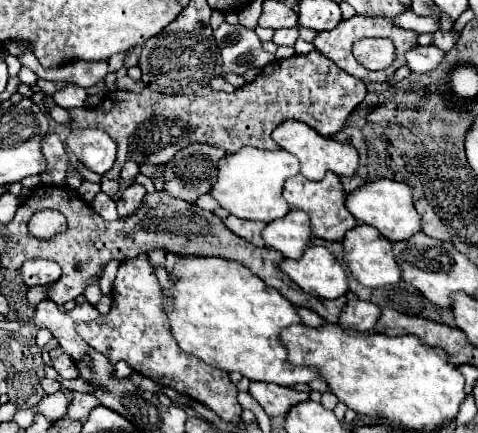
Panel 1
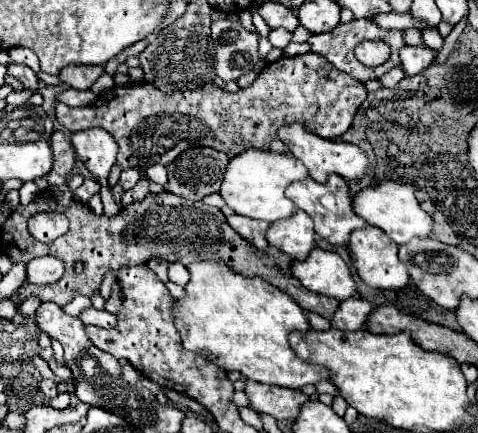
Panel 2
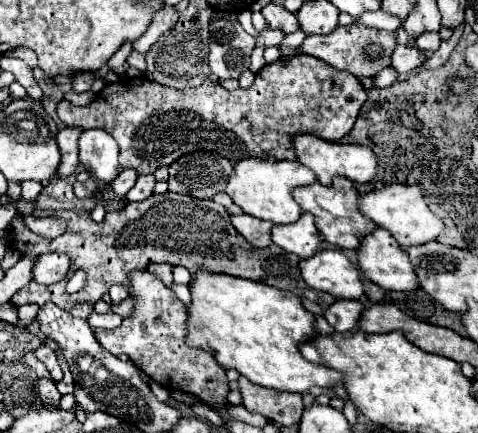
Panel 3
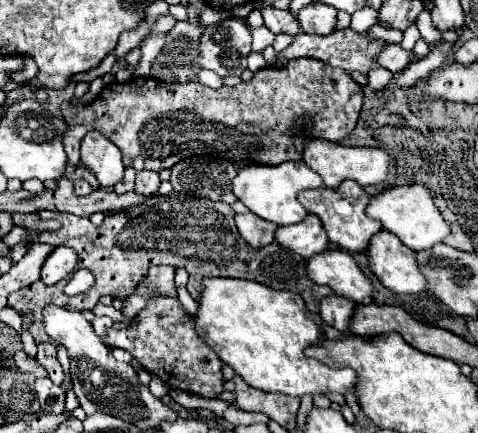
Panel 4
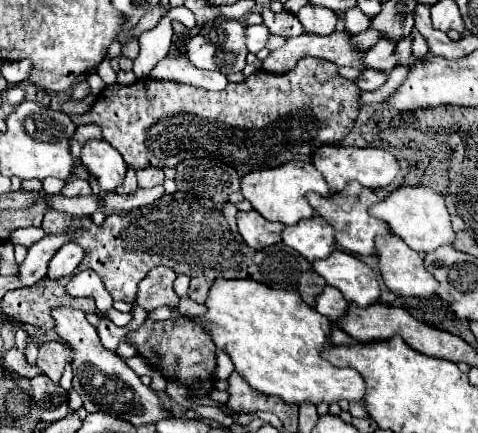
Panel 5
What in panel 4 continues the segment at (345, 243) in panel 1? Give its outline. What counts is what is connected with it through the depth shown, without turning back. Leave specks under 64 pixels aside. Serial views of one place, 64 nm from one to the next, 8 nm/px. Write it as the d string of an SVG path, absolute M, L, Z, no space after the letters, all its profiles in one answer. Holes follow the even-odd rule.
M388 230L374 234L366 248L370 272L394 294L418 294L426 290L424 276L416 268L416 258L398 236Z

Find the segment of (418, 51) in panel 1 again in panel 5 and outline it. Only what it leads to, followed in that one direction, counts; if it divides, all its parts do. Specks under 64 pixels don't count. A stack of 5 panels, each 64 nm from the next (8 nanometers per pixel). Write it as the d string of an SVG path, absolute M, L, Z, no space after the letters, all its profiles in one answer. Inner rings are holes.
M380 40L376 46L372 46L372 48L364 54L364 64L366 64L366 68L390 72L392 68L398 66L396 44L390 42L390 40Z

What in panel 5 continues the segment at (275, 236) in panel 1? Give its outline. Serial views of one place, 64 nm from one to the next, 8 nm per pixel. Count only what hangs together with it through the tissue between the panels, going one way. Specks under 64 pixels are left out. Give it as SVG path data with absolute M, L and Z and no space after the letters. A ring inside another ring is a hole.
M322 216L300 220L300 224L282 230L282 244L300 252L308 262L328 256L334 250L332 226Z

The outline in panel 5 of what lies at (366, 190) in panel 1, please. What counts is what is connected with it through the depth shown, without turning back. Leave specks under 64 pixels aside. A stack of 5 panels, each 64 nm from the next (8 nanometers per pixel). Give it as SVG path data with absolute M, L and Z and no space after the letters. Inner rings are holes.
M426 186L396 188L384 200L370 206L370 214L384 220L390 226L392 234L400 236L416 252L426 254L426 252L436 250L442 244L452 244L454 240L454 230L450 224L450 214L444 204L444 198Z

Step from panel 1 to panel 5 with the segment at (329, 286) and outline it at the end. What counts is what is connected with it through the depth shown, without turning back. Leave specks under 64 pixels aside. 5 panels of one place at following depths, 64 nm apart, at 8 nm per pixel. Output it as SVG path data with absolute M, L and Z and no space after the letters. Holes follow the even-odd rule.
M334 250L328 258L312 262L312 270L330 286L338 288L348 302L362 308L378 302L380 298L376 272L344 250Z

